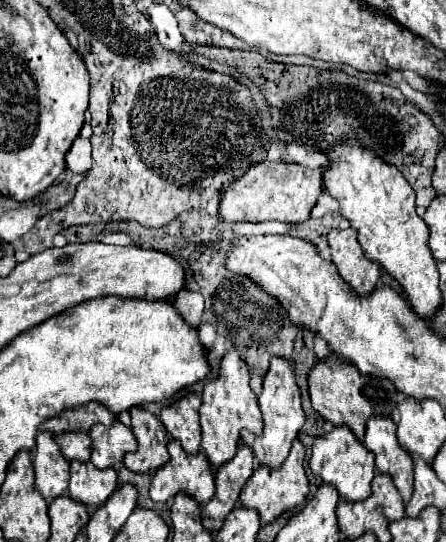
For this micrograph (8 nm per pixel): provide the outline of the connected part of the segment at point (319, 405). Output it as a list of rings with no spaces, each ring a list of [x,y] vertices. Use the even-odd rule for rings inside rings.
[[[329,354],[327,358],[319,360],[309,372],[309,398],[311,398],[313,410],[321,414],[325,420],[329,420],[333,426],[347,424],[359,440],[363,440],[365,422],[371,416],[393,414],[393,410],[397,408],[395,402],[387,400],[389,394],[395,394],[395,388],[389,380],[359,374],[355,366],[351,366],[349,362],[343,362],[335,354]]]

